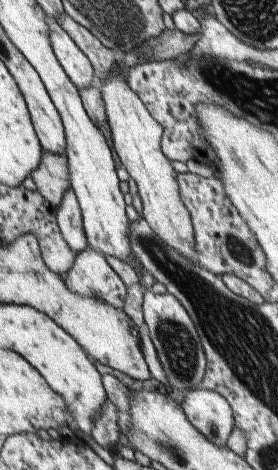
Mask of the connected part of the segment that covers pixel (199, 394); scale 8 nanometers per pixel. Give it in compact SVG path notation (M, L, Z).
M191 389L180 404L191 424L213 444L225 447L235 428L234 412L228 400L209 389Z

